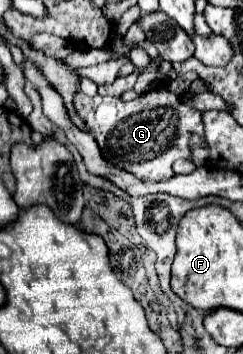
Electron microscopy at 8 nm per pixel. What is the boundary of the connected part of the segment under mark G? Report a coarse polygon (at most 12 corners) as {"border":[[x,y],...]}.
{"border":[[158,85],[74,95],[106,161],[148,181],[190,159],[202,113]]}

